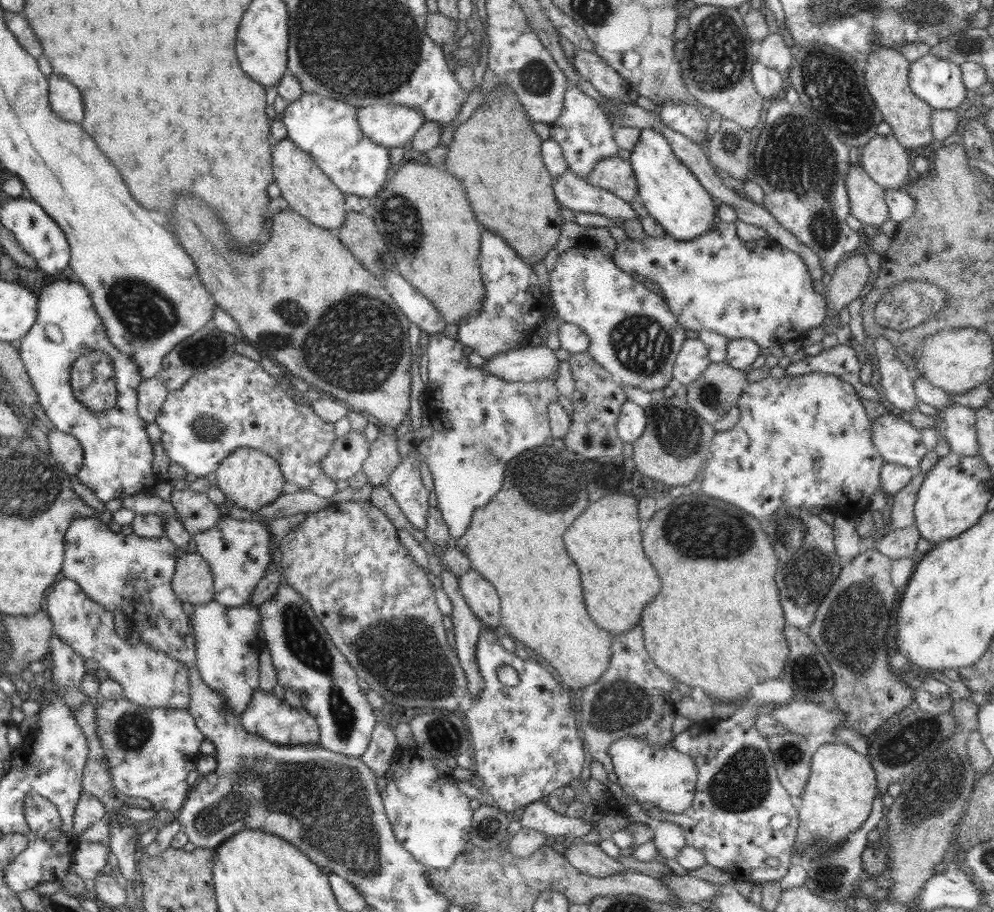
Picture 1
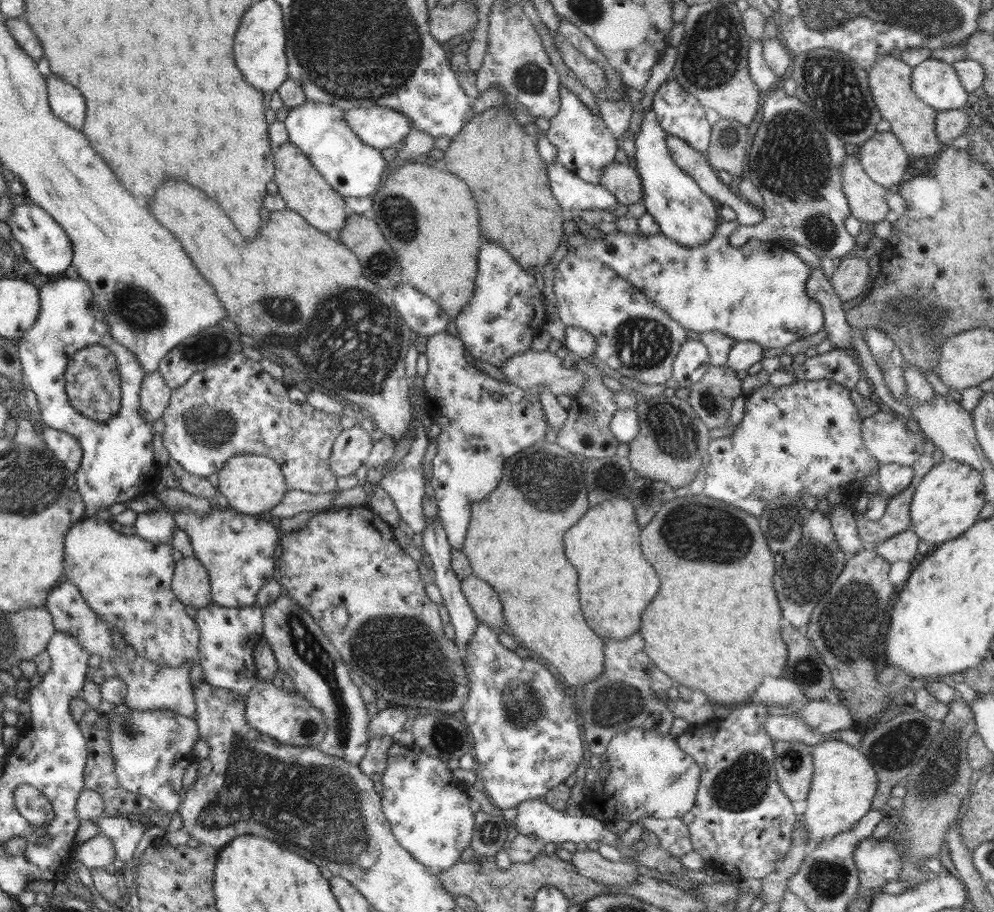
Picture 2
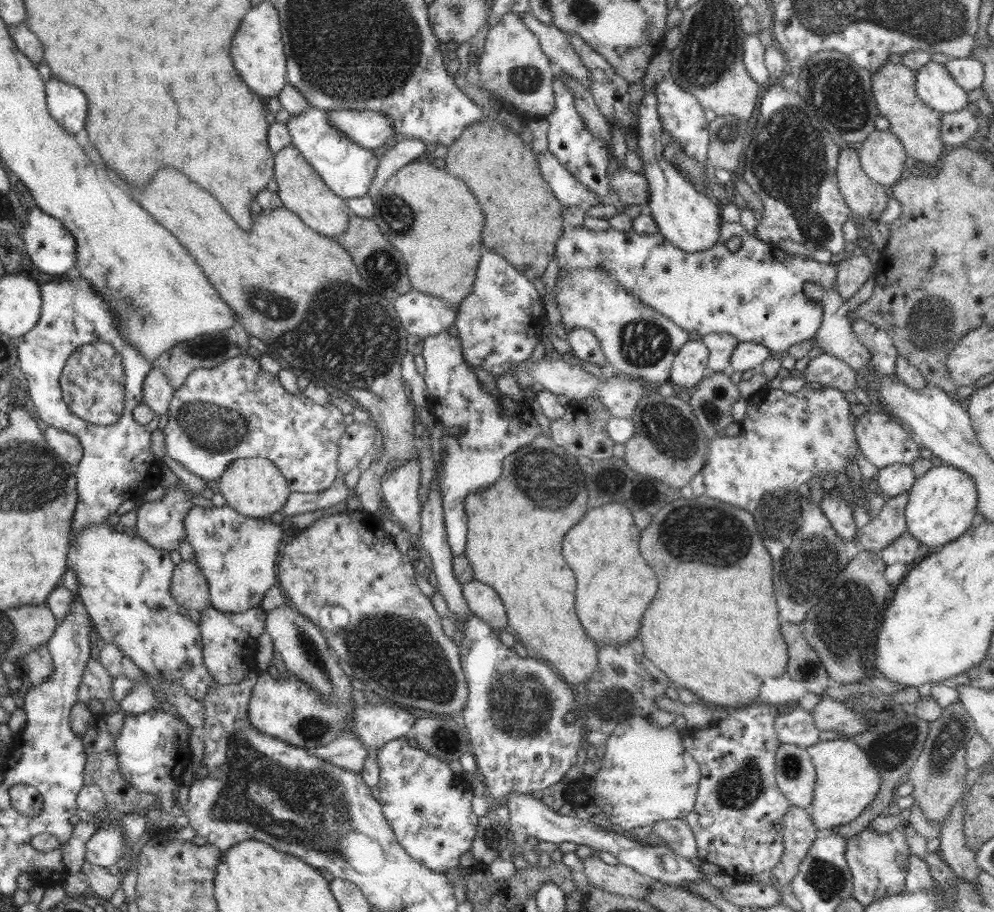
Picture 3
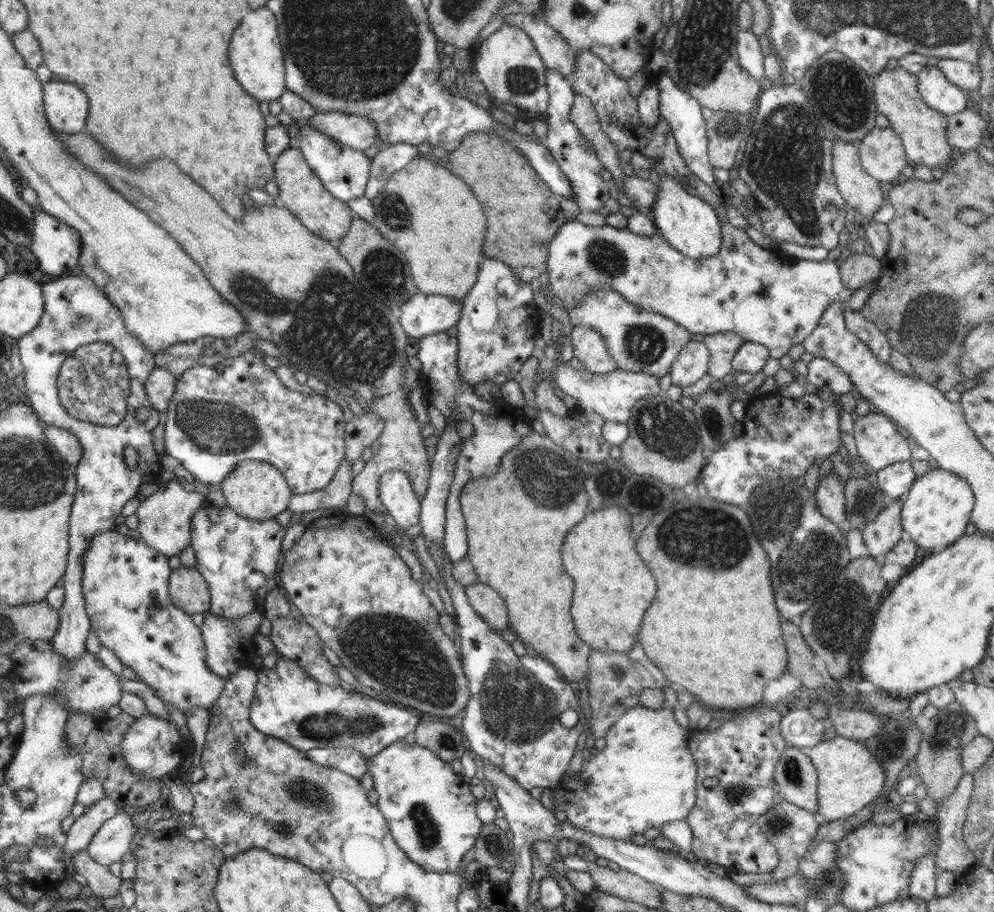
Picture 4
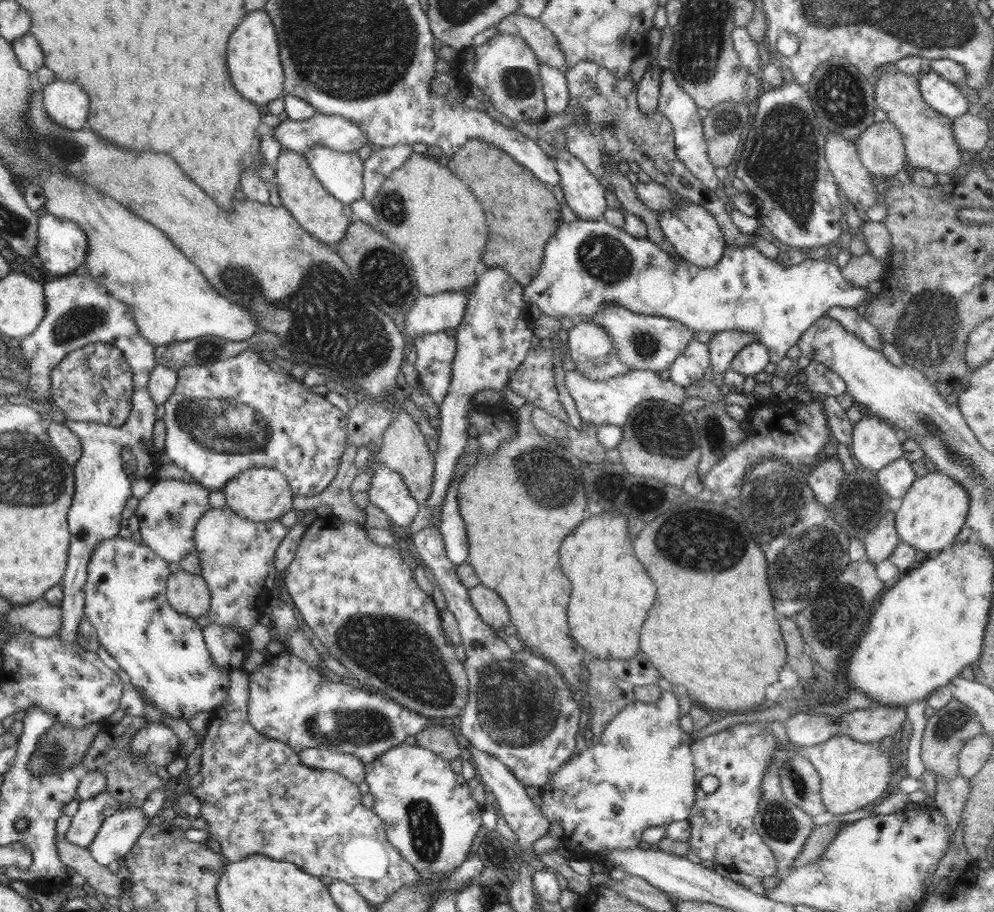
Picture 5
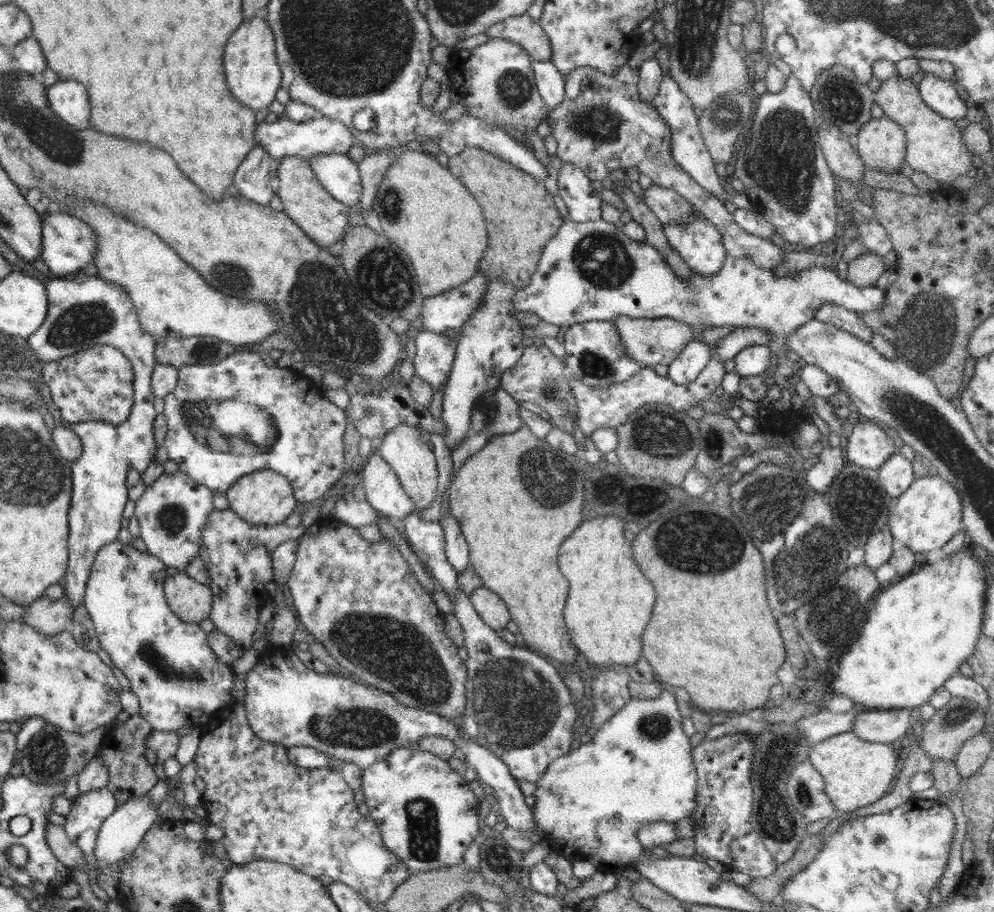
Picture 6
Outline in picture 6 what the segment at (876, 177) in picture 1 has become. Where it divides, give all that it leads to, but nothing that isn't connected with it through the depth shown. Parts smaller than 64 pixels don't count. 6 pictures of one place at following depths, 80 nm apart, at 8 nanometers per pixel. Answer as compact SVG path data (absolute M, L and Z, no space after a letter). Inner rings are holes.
M872 117L853 137L857 154L866 168L882 174L898 174L905 162L904 130L891 118Z

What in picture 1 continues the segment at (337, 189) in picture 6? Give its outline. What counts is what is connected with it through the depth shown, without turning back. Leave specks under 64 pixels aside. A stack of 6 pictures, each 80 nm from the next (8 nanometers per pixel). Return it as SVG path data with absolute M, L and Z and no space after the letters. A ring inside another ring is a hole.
M303 92L298 100L288 103L281 121L286 127L287 138L314 160L336 188L342 191L342 195L372 200L384 188L393 171L390 149L372 142L364 135L357 121L357 110L358 107L345 102Z

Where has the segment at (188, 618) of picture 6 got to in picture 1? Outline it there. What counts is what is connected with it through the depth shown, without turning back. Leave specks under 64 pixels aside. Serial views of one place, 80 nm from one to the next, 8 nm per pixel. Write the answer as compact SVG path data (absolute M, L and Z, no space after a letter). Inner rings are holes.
M184 552L175 565L171 587L182 602L198 605L213 600L213 574L202 556Z

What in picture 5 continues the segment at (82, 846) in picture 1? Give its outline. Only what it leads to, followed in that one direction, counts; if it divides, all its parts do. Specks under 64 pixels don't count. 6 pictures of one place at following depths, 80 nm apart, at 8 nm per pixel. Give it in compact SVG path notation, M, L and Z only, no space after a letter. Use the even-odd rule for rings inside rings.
M121 807L102 821L96 838L87 849L101 865L123 862L143 830L152 822L154 820L146 818L139 807Z

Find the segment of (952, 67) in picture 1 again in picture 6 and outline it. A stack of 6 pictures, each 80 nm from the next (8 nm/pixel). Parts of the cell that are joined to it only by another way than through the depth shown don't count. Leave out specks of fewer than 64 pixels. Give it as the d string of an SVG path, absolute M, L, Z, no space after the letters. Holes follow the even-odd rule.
M927 73L923 75L918 88L922 100L944 118L958 120L966 116L969 103L949 80Z

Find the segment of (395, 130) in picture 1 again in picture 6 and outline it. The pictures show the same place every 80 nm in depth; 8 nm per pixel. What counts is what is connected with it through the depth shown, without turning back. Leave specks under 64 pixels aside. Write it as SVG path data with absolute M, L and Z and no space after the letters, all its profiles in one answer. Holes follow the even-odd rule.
M322 116L302 122L288 118L278 118L271 123L262 121L256 125L254 140L258 146L268 151L268 155L272 157L272 161L276 161L276 164L284 157L290 156L308 161L317 155L346 155L352 146L358 145L354 134L343 122Z

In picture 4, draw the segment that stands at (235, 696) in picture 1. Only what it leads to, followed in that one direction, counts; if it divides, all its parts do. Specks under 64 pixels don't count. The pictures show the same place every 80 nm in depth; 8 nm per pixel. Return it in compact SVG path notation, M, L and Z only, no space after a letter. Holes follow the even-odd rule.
M210 610L204 613L204 624L200 627L204 648L206 650L206 664L216 676L220 676L224 682L230 680L230 676L237 670L255 668L256 646L254 636L259 631L262 613L250 613L242 619L226 619L214 615Z

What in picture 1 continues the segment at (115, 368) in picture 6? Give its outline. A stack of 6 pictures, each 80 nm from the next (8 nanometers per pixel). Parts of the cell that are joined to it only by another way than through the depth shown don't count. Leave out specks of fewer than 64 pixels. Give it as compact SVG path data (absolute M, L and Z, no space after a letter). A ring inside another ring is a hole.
M92 351L76 358L71 366L73 395L92 413L114 408L117 399L115 370L102 351Z

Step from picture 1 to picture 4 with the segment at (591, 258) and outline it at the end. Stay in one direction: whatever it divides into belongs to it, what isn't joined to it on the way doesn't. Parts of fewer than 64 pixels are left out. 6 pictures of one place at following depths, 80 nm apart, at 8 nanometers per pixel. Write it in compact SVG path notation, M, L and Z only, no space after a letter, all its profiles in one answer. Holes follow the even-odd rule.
M608 286L589 290L580 304L565 308L572 326L589 326L602 335L617 370L645 372L659 380L670 372L677 354L690 340L690 332L679 323L662 316L662 313L656 314L631 304Z

